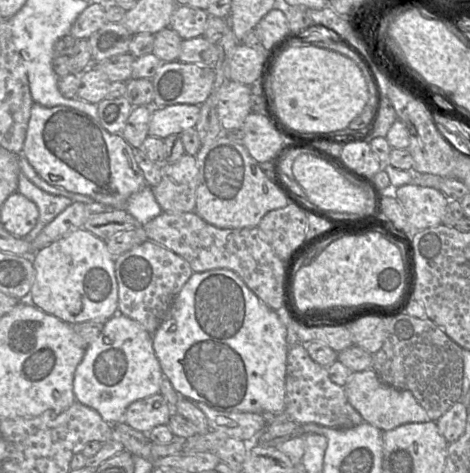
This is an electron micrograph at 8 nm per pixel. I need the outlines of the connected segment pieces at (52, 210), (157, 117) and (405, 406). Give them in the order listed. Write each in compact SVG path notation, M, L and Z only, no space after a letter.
M22 171L19 173L18 192L33 201L39 210L39 218L35 227L24 237L30 242L73 203L71 199L65 196L50 194L40 189Z
M175 104L156 108L150 119L149 136L165 139L173 134L195 128L200 116L200 105Z
M372 369L353 372L343 388L349 403L360 413L363 420L382 431L394 429L402 424L430 421L425 409L409 390L387 385Z

